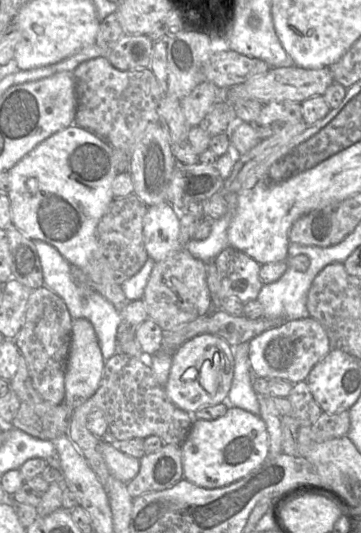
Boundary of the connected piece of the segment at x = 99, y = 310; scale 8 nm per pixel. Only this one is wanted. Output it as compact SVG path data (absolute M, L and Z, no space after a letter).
M34 240L36 250L40 259L44 286L60 296L73 319L85 318L94 327L98 343L104 361L108 360L118 351L117 329L120 323L120 313L110 301L90 286L78 285L72 277L72 265L50 244Z

